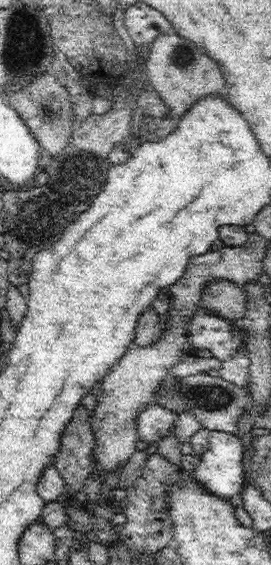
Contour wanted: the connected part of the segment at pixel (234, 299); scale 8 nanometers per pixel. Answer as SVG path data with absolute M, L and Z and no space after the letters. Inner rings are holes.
M224 279L210 280L205 288L200 307L226 318L232 324L242 319L248 297L245 290Z

